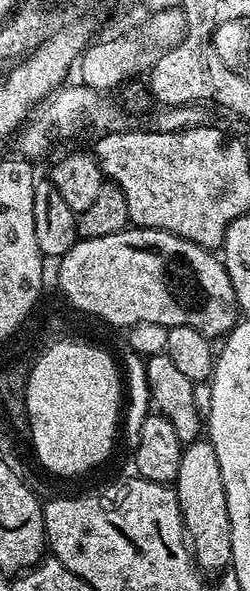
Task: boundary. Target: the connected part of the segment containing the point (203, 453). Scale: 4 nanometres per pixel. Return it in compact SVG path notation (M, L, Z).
M210 440L193 441L184 448L181 455L181 471L177 471L173 488L179 500L183 529L187 533L195 564L207 575L214 569L226 570L231 563L229 507L225 499L225 483L221 483L221 467L217 463L217 451Z

